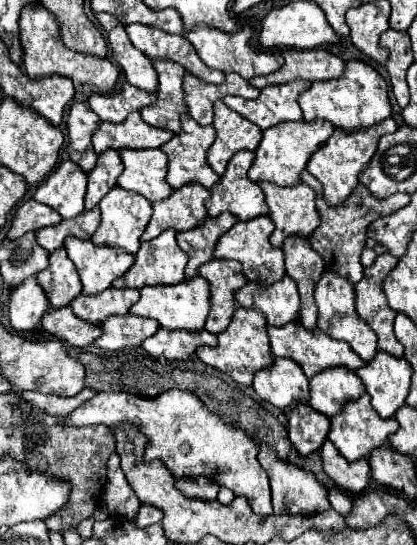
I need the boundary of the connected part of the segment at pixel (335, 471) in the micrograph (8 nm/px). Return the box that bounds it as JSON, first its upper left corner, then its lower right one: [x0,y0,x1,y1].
[321,441,369,495]

